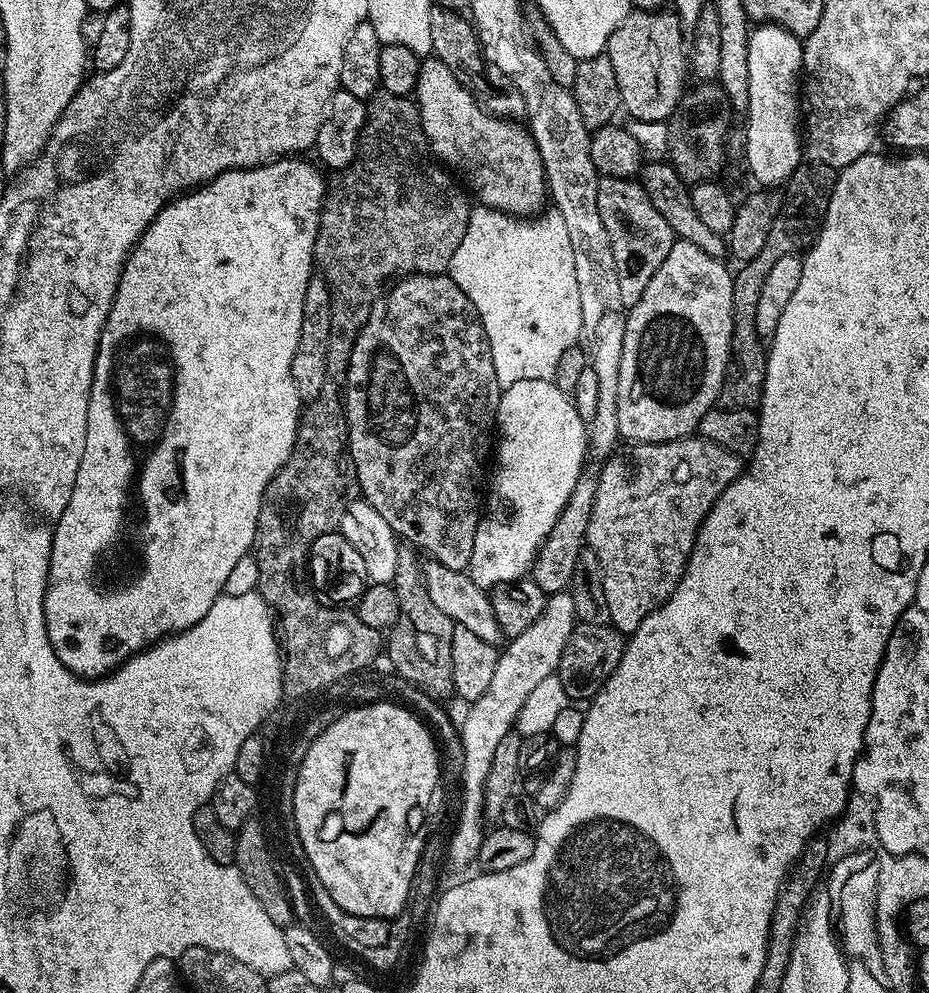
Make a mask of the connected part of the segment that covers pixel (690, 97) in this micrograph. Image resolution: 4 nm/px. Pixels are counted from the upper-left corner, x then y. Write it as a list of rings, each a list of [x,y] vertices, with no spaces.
[[[700,82],[695,85],[697,88],[693,90],[685,91],[679,105],[678,105],[678,117],[680,121],[677,122],[676,128],[671,129],[670,132],[670,163],[680,177],[686,182],[699,182],[701,180],[710,180],[719,177],[719,172],[724,168],[724,139],[728,136],[728,112],[730,113],[730,105],[727,100],[724,99],[724,91],[720,89],[719,83],[716,82]]]

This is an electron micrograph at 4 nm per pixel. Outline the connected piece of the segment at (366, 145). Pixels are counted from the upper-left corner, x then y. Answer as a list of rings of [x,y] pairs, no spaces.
[[[381,90],[366,105],[367,120],[360,130],[356,158],[352,164],[339,169],[333,175],[336,176],[333,180],[331,177],[327,181],[316,235],[314,264],[319,275],[328,281],[332,303],[328,355],[331,357],[331,367],[340,370],[347,369],[347,356],[352,352],[352,344],[358,338],[366,318],[370,318],[374,302],[384,295],[389,281],[413,274],[434,276],[447,273],[454,250],[458,250],[458,242],[462,242],[462,234],[466,234],[473,210],[473,205],[468,204],[465,189],[447,176],[449,173],[429,151],[420,110],[409,97]]]

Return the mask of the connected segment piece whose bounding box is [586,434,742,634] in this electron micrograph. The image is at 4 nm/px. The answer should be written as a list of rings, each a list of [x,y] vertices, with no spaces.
[[[696,434],[682,440],[624,447],[603,461],[604,469],[598,472],[586,544],[602,562],[611,627],[631,634],[642,626],[642,618],[674,594],[702,522],[722,490],[740,477],[742,460]]]

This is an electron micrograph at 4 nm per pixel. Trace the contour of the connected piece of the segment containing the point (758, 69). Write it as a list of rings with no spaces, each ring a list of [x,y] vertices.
[[[761,23],[749,33],[747,49],[750,102],[746,109],[746,164],[760,183],[757,185],[774,188],[776,184],[783,185],[792,176],[804,156],[801,94],[803,41],[776,24]]]

